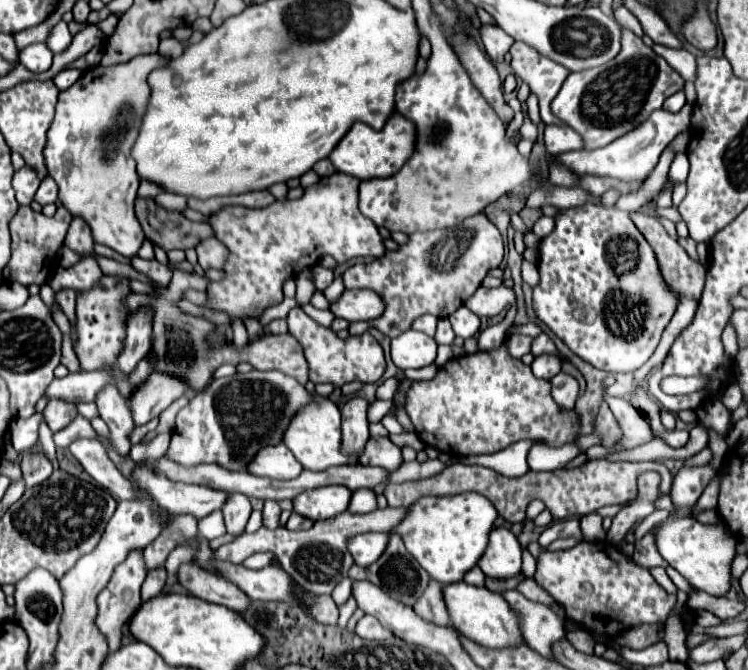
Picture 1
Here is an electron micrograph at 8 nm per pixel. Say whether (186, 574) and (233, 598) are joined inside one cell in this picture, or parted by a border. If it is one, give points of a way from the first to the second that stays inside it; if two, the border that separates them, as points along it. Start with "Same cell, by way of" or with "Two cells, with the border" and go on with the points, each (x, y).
Same cell, by way of (211, 582)

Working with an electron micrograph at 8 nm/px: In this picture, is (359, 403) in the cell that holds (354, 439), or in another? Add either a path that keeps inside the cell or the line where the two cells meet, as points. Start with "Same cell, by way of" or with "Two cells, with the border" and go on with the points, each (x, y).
Same cell, by way of (359, 423)

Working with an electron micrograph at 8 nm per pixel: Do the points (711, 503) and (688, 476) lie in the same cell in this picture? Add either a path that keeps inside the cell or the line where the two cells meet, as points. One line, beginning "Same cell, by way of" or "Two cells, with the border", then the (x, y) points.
Two cells, with the border (689, 511), (692, 506), (695, 506), (707, 485), (717, 475)

